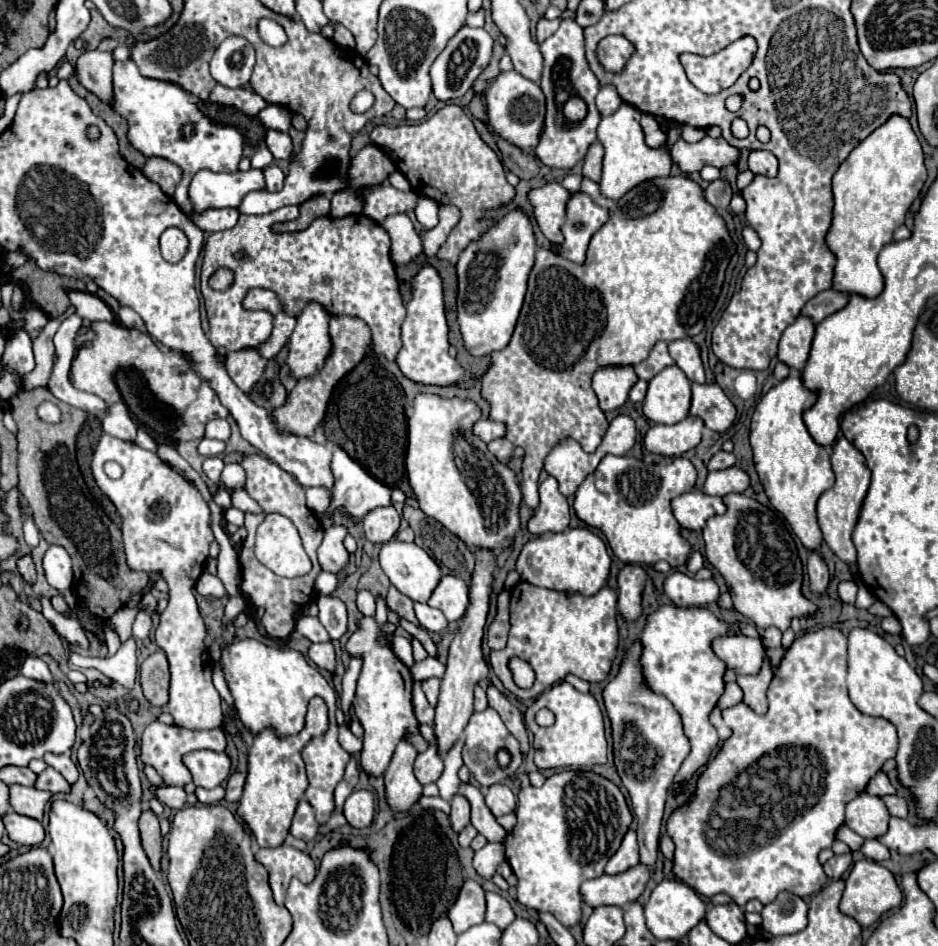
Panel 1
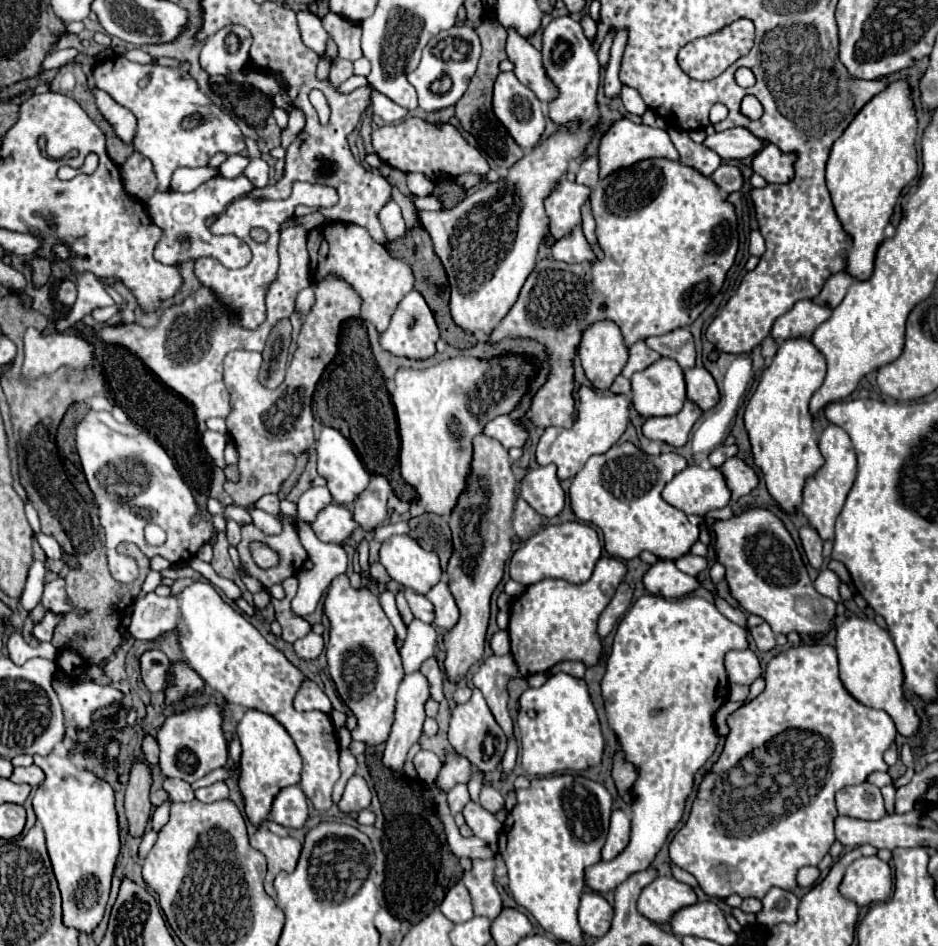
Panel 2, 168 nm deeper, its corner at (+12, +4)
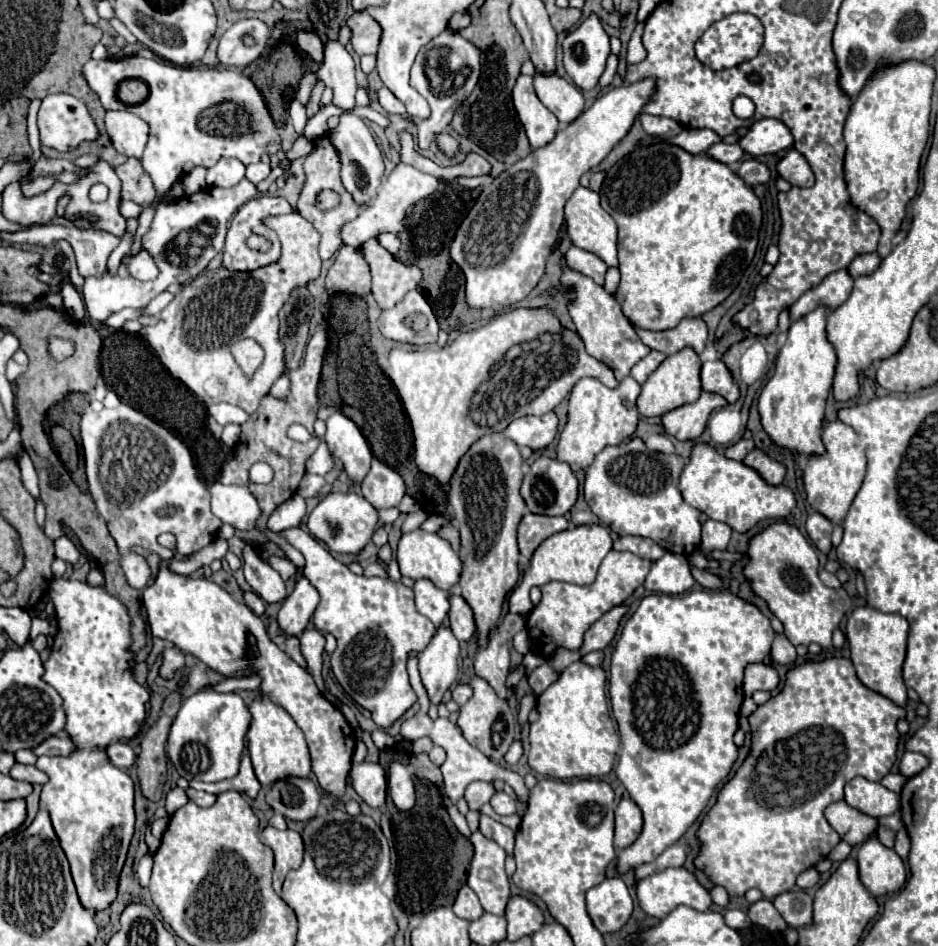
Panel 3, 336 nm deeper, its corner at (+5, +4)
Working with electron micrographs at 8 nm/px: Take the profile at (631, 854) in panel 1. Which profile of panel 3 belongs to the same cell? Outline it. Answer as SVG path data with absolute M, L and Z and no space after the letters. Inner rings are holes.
M622 799L616 807L616 837L614 847L626 849L642 831L642 811L632 799Z

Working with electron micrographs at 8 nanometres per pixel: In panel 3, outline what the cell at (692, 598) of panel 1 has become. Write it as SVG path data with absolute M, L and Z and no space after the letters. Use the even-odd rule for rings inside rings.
M666 553L662 559L652 563L652 569L646 577L644 587L648 591L666 593L666 595L680 595L690 591L696 585L690 565L684 555Z

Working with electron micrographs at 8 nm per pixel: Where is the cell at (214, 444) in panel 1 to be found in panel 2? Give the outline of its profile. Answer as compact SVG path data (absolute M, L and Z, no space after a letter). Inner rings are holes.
M207 431L203 435L203 445L207 449L207 453L211 455L211 459L215 461L215 465L219 465L221 469L225 469L225 459L223 459L223 449L227 445L229 437L225 433L217 433L217 431Z

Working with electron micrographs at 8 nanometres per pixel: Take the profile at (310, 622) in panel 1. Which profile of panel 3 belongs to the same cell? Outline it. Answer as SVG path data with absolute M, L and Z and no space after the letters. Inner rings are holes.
M288 637L288 639L286 639L286 645L284 645L284 651L286 651L298 665L306 667L304 657L300 655L300 641L298 641L298 637Z

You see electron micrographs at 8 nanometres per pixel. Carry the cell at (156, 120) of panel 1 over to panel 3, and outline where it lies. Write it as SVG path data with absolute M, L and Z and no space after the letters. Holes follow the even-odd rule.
M138 55L124 59L90 59L84 65L84 77L98 93L104 109L122 109L136 113L150 125L150 139L142 165L154 181L154 189L164 193L176 179L186 177L194 167L212 167L222 157L236 157L244 165L258 163L262 155L280 151L280 137L264 105L262 93L240 71L180 67L164 59L144 59ZM126 79L140 79L148 85L148 97L140 105L124 105L116 99L116 87Z

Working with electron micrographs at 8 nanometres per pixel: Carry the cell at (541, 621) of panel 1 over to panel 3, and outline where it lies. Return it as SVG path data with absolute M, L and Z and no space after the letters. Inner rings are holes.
M612 549L604 557L604 561L598 569L598 577L592 585L580 587L580 585L562 583L562 581L550 581L550 583L542 585L542 599L528 613L528 619L526 619L532 653L542 655L544 659L550 659L560 647L578 651L584 643L584 633L588 631L588 627L592 623L596 623L614 605L624 603L624 599L630 597L638 585L644 583L646 575L650 571L650 565L652 563L648 559L642 559L634 553Z

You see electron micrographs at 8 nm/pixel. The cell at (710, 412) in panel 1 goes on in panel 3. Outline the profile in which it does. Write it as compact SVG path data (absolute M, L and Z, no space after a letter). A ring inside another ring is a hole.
M722 361L702 363L700 379L702 379L702 389L704 391L722 395L728 403L736 403L736 399L740 395L738 385L732 381L732 375L730 375L730 371L726 369L726 365Z

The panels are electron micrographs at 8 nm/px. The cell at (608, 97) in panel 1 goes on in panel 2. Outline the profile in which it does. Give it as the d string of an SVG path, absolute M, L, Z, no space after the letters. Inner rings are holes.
M611 29L607 35L605 35L605 39L603 39L603 43L601 43L601 47L599 47L599 51L597 51L597 57L599 57L599 63L601 65L607 65L607 59L609 59L609 49L611 49L611 43L613 43L613 35L615 31Z

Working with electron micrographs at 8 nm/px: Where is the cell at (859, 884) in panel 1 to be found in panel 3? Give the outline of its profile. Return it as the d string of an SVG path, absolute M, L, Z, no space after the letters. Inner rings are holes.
M870 837L858 851L860 883L874 897L892 895L906 883L906 869L894 849L886 849L876 837Z

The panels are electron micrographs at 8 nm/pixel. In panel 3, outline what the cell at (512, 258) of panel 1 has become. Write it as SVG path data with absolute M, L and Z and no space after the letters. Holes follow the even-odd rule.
M644 79L640 83L628 83L610 89L608 93L600 95L596 103L580 117L562 127L548 145L532 151L526 159L520 159L518 163L508 167L508 171L500 173L490 185L482 189L472 211L464 217L464 223L460 223L450 243L452 261L464 271L466 277L466 303L470 307L494 309L496 303L500 305L500 309L508 309L510 305L522 301L536 287L536 283L544 275L546 259L558 241L558 233L564 223L564 203L576 191L580 175L596 167L610 153L610 149L628 133L652 91L654 79Z

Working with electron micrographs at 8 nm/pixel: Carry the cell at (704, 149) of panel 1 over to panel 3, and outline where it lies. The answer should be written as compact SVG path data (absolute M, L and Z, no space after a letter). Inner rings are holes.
M760 119L750 125L748 133L738 141L738 145L754 157L772 155L772 153L790 149L792 135L784 123L776 119Z

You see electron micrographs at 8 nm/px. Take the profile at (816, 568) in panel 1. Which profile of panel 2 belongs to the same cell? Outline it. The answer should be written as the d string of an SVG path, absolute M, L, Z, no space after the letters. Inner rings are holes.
M803 525L799 529L799 537L801 537L801 543L803 543L803 549L805 549L805 555L807 555L809 563L815 569L819 569L823 565L823 555L821 555L823 539L819 537L819 533L811 525Z

